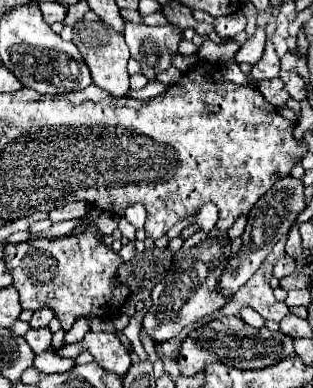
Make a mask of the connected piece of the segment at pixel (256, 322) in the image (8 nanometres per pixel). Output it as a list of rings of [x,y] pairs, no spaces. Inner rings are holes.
[[[243,307],[241,313],[239,313],[239,317],[241,317],[247,325],[251,325],[251,327],[255,327],[255,329],[261,329],[261,327],[263,327],[263,317],[261,317],[255,309],[251,309],[251,307]]]

